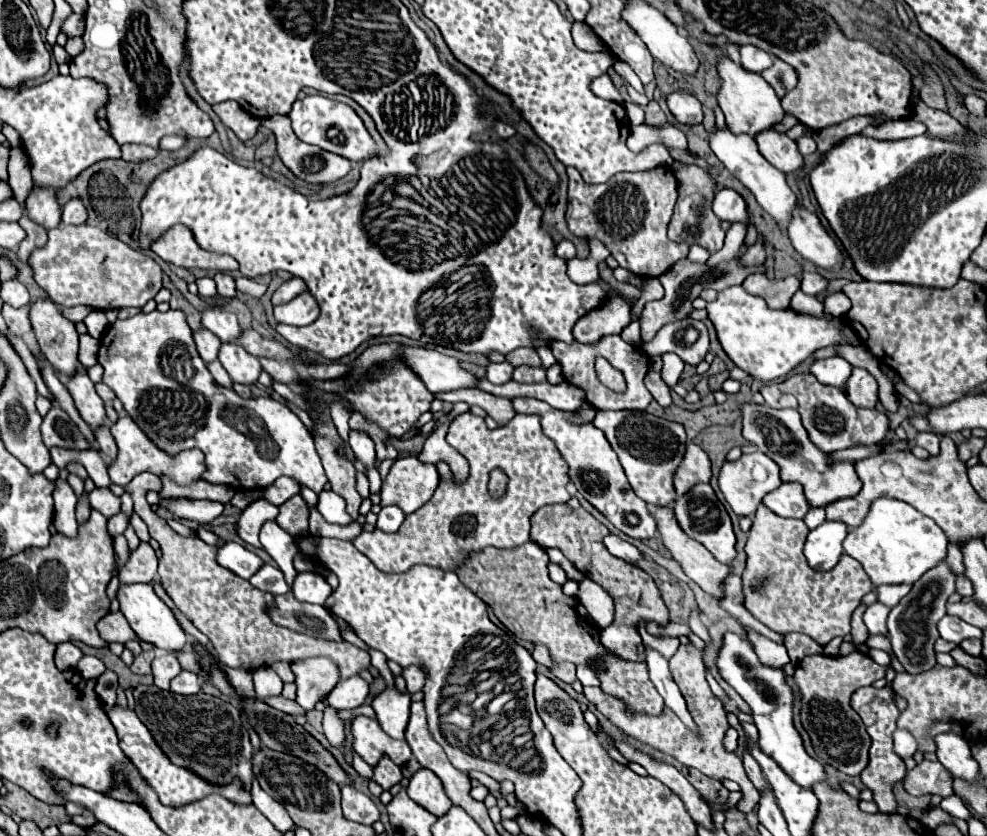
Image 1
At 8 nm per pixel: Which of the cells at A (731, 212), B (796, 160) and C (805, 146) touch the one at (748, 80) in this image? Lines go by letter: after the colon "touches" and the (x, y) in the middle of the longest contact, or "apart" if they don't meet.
A: apart
B: touches (764, 131)
C: apart

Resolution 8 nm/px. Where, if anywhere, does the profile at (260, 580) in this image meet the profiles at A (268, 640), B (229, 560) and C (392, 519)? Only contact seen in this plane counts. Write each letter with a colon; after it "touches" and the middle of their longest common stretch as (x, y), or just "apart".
A: touches (261, 589)
B: touches (255, 572)
C: apart

